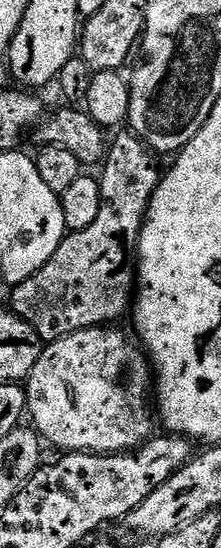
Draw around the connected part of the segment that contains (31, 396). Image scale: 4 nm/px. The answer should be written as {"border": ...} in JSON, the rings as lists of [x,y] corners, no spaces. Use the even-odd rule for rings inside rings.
{"border":[[[117,326],[88,328],[46,343],[38,351],[35,366],[29,372],[27,383],[24,385],[27,416],[28,419],[33,419],[32,427],[48,443],[50,440],[55,447],[62,448],[62,453],[65,454],[71,452],[112,454],[123,452],[123,446],[132,446],[134,449],[146,443],[154,435],[155,412],[152,407],[146,412],[139,410],[143,408],[143,398],[151,398],[151,364],[147,358],[139,358],[142,349],[134,344],[117,329]],[[127,366],[133,372],[137,372],[137,400],[129,400],[133,396],[129,396],[119,386],[119,376]]]}

